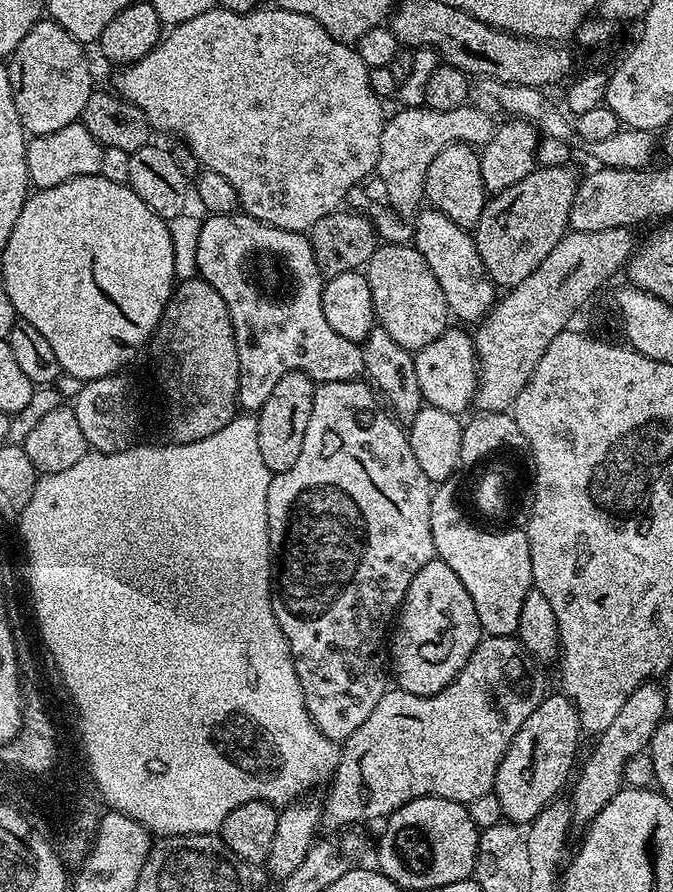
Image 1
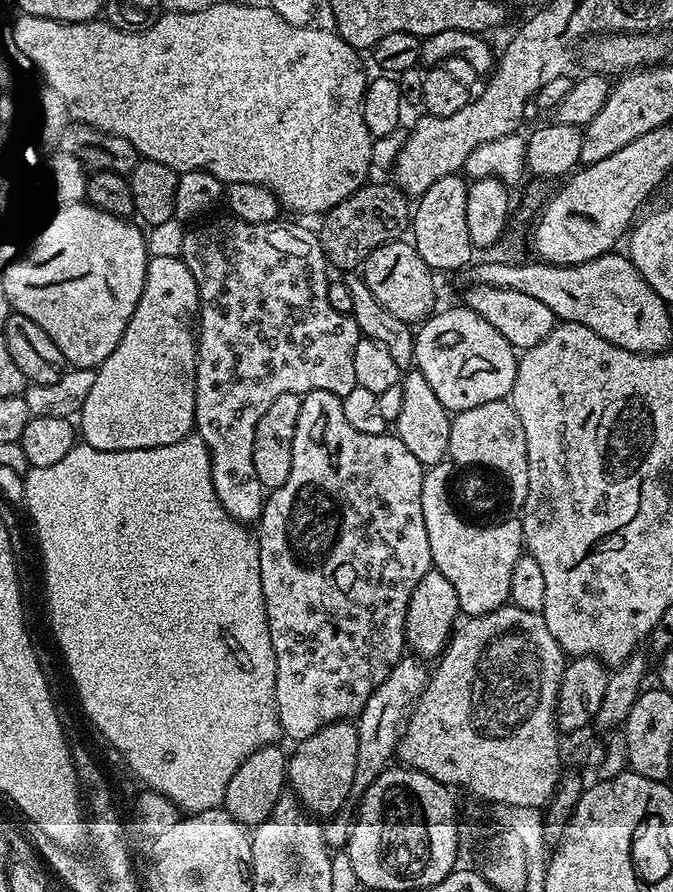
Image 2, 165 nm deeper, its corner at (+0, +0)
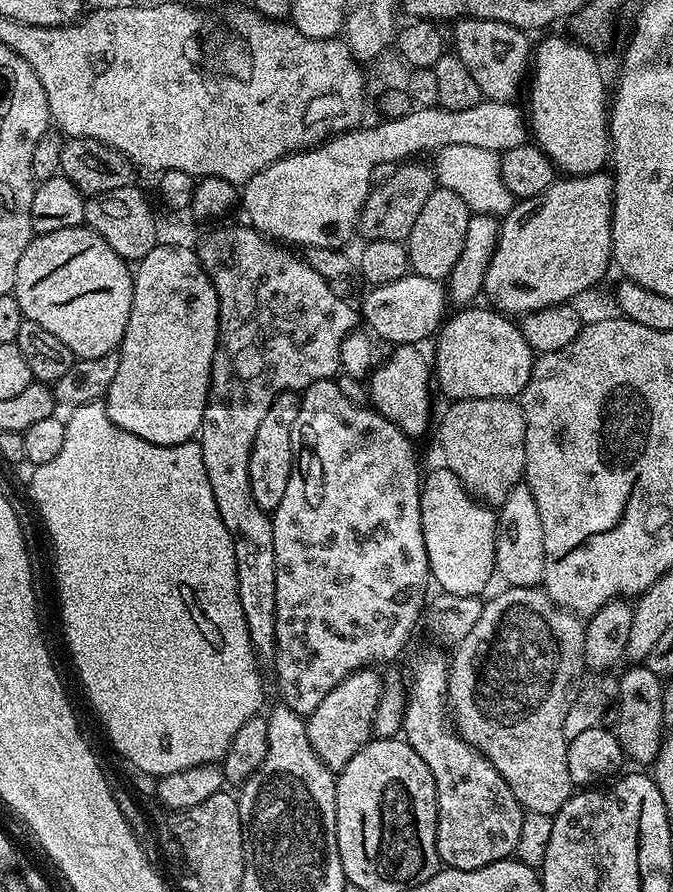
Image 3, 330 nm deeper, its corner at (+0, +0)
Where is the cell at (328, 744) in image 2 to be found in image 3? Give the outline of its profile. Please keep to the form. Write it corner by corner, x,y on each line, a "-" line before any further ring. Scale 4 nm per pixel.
360,668
354,674
350,674
326,698
322,698
318,710
314,710
306,717
308,725
308,737
310,746
314,746
314,754
322,758
322,762
328,768
339,770
362,750
362,746
373,739
372,723
374,714
378,710
380,695
385,686
385,681
380,680
379,671
372,668

